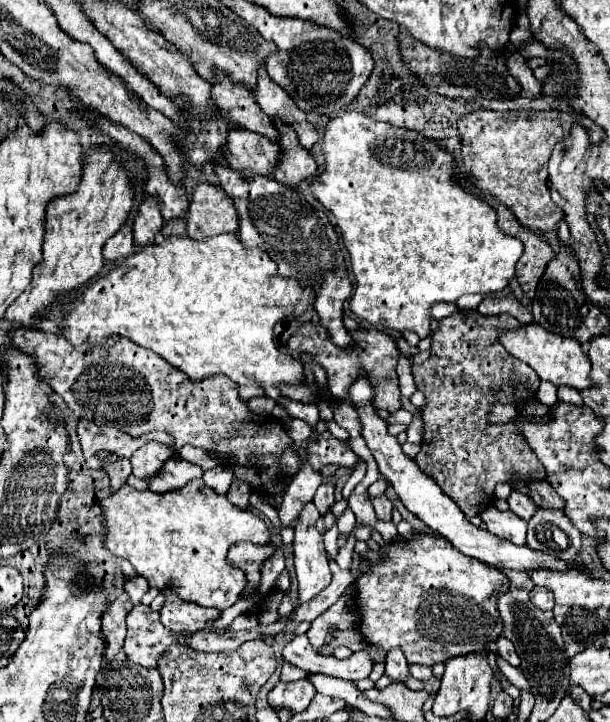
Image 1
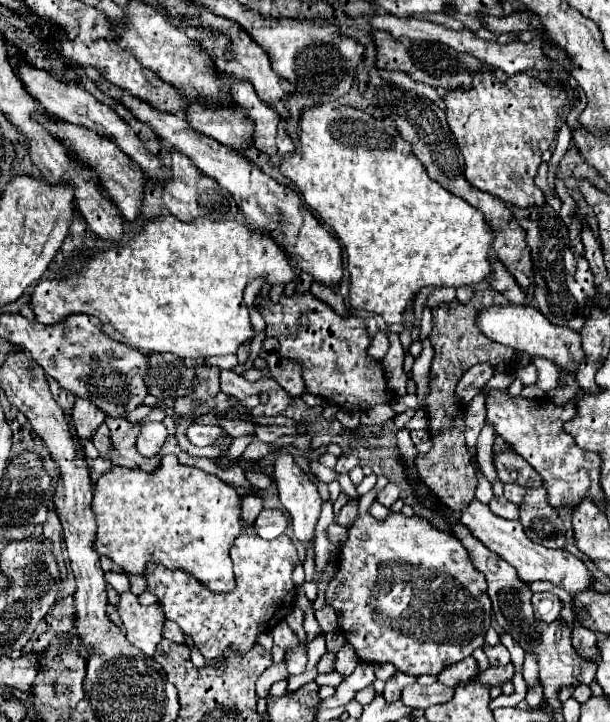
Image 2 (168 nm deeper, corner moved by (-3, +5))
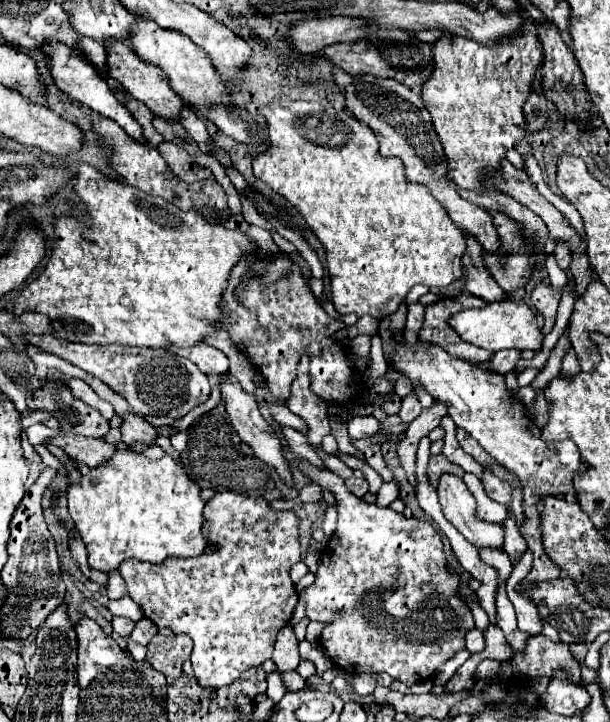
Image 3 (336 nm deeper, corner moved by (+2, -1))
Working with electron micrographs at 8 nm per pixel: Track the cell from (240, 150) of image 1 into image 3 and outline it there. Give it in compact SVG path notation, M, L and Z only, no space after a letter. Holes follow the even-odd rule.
M111 41L107 47L105 47L105 53L107 53L107 61L105 61L105 73L109 79L115 79L119 81L125 91L143 101L151 111L157 111L159 117L165 117L165 119L175 119L183 101L179 97L179 93L175 93L171 87L169 87L169 81L165 79L165 75L161 75L161 69L159 67L153 67L145 61L141 61L137 57L137 53L123 41Z

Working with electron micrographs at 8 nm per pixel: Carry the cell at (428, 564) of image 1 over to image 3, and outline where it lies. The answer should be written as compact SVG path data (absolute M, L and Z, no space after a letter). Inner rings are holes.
M297 459L299 471L321 489L329 489L335 497L339 511L339 523L323 549L317 579L311 587L305 587L299 597L305 601L309 621L323 623L321 645L333 659L333 663L347 675L355 673L389 673L393 679L405 685L421 683L433 677L439 665L451 659L465 647L465 633L475 627L471 609L457 599L455 587L459 587L459 575L447 569L447 557L443 541L429 521L407 519L403 513L395 513L391 507L381 509L355 497L345 481L327 467L315 467L303 459Z

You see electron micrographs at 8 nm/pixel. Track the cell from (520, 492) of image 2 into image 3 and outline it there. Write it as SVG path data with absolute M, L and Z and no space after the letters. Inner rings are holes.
M483 469L483 477L481 477L481 483L483 483L483 489L485 493L497 501L497 503L503 503L503 505L509 505L511 503L511 487L507 481L495 477L491 471Z

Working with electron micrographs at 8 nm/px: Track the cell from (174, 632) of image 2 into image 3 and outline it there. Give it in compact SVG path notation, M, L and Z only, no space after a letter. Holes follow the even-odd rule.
M141 619L141 621L135 625L135 629L129 633L129 639L135 641L135 643L139 643L139 645L147 645L155 633L157 633L155 625L149 623L149 619Z

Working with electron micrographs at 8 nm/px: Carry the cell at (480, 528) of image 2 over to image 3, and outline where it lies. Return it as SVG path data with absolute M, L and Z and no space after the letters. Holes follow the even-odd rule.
M443 473L439 477L437 493L439 493L439 503L443 507L445 517L457 527L457 531L469 543L473 543L477 549L503 545L503 527L475 517L473 495L461 477Z

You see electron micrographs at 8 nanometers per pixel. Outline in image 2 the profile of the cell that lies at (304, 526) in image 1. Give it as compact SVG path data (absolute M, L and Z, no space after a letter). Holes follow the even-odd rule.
M282 453L276 457L274 461L274 479L278 485L278 493L280 493L280 503L288 509L290 517L292 517L292 527L294 527L294 537L302 543L304 549L314 547L314 531L316 531L316 523L320 517L320 505L322 499L318 495L316 485L308 479L308 475L294 463L292 455Z

